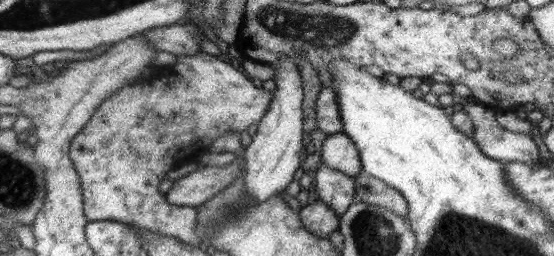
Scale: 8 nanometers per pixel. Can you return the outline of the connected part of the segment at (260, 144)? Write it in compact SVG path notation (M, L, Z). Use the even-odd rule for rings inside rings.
M288 55L281 56L274 67L276 85L269 107L257 125L258 132L244 151L247 169L244 184L251 201L265 202L269 197L282 193L293 181L301 166L303 144L303 88L302 77Z

